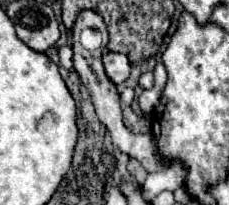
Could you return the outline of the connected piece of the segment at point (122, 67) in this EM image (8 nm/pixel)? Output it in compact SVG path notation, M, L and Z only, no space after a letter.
M105 53L103 55L103 65L105 65L107 77L115 85L121 85L121 83L127 81L129 71L131 71L131 63L129 63L127 55L123 55L123 53Z

